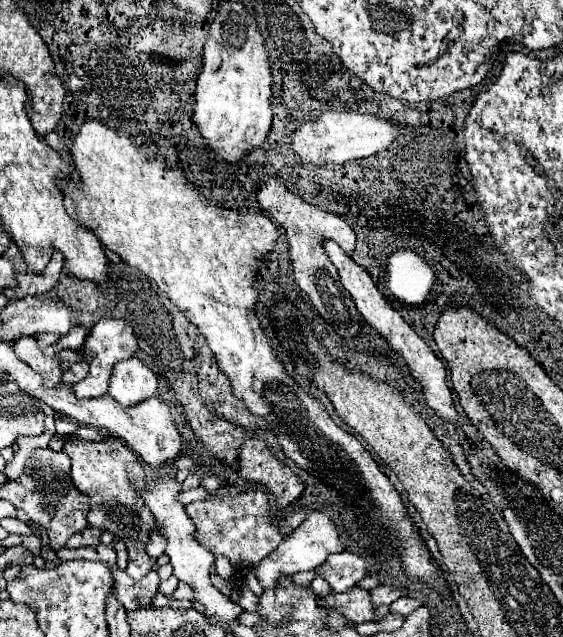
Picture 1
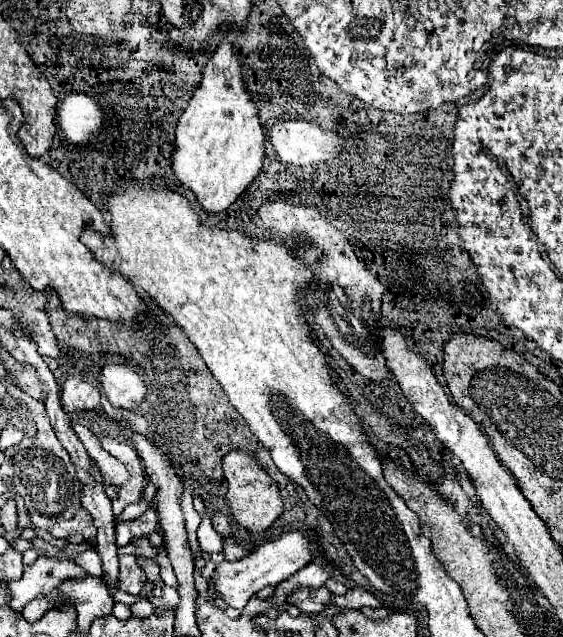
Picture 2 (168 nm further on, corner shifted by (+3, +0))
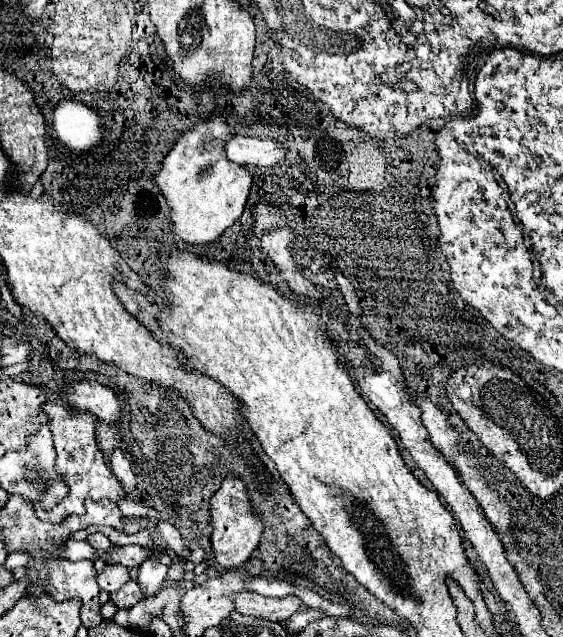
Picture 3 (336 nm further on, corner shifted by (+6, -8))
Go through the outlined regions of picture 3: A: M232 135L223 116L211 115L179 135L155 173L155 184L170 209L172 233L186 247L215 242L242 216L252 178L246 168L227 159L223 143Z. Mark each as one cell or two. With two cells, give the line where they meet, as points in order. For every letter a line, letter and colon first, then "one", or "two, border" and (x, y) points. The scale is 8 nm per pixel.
A: one

